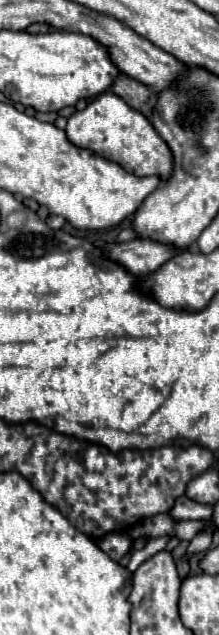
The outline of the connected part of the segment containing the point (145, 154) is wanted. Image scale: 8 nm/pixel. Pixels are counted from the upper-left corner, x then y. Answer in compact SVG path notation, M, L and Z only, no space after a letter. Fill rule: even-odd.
M105 91L89 101L83 111L75 111L67 121L67 137L71 143L83 149L91 149L109 161L119 163L125 171L135 173L137 177L161 175L161 181L171 179L173 175L173 153L169 145L161 139L155 127L149 123L147 117L135 113L121 97L115 93Z

